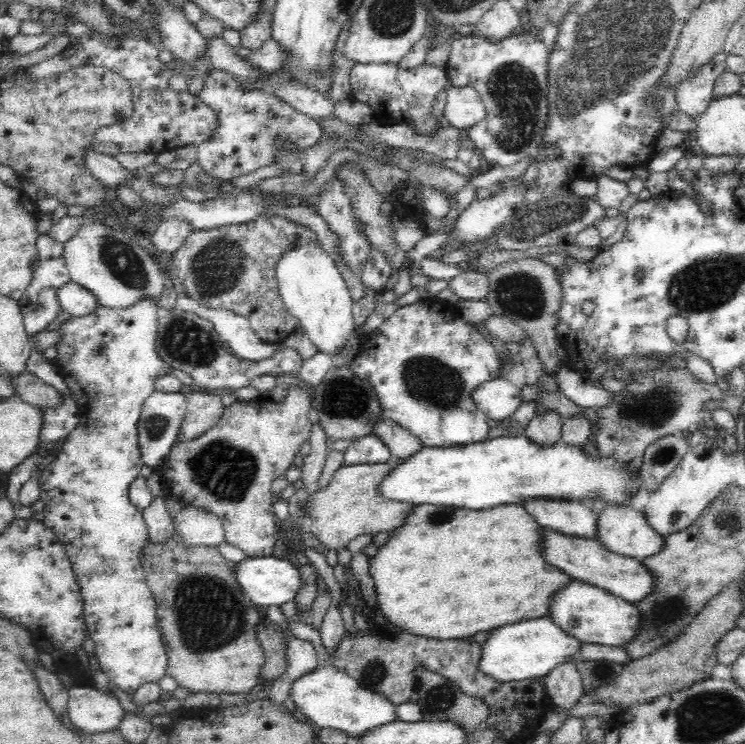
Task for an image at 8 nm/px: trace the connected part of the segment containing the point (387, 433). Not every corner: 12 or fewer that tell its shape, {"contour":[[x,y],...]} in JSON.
{"contour":[[380,418],[371,431],[393,460],[408,458],[421,441],[392,420]]}

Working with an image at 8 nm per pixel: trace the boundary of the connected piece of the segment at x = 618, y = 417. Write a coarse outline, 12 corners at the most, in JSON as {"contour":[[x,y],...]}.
{"contour":[[688,370],[636,374],[600,408],[602,459],[694,433],[720,388]]}

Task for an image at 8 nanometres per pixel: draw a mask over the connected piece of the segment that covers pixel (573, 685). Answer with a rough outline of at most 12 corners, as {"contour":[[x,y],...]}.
{"contour":[[576,656],[544,676],[555,706],[570,710],[582,696]]}

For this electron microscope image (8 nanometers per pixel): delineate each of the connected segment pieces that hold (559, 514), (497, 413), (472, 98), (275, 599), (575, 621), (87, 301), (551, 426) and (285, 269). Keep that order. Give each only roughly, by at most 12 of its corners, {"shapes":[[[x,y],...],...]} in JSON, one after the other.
{"shapes":[[[578,501],[519,503],[543,528],[595,538],[598,511]],[[496,378],[476,388],[481,417],[502,421],[524,397],[512,382]],[[474,87],[447,90],[446,125],[466,132],[486,114]],[[274,555],[234,564],[242,593],[256,606],[292,601],[298,570]],[[580,580],[545,613],[582,644],[622,647],[641,616]],[[70,280],[56,290],[60,310],[92,314],[96,297]],[[556,411],[536,414],[525,436],[545,447],[561,441],[561,417]],[[318,240],[274,271],[290,315],[320,352],[352,337],[354,301]]]}

